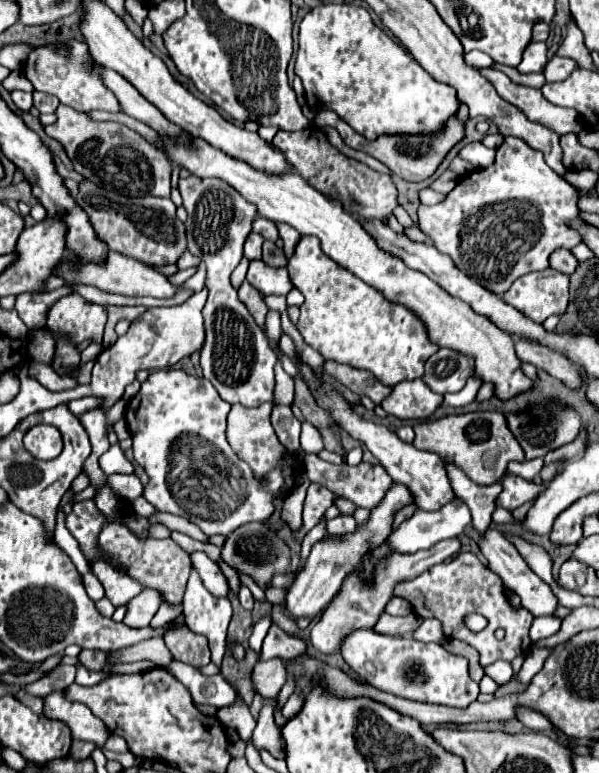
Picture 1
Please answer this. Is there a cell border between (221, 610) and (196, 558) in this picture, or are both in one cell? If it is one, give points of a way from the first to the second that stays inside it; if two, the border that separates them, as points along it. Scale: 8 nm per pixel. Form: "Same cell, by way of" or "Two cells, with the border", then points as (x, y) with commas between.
Two cells, with the border (192, 566), (199, 574), (204, 588), (211, 595), (227, 597)

